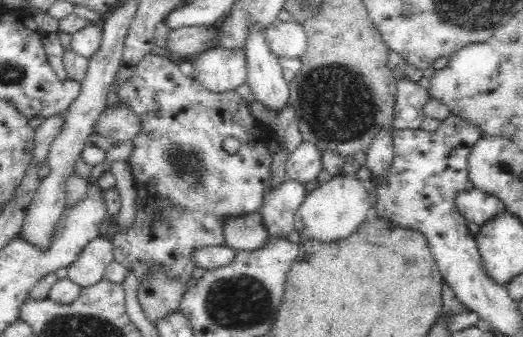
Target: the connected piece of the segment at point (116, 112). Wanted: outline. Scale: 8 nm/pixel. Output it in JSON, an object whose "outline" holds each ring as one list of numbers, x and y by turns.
{"outline":[[127,105,104,109,93,127,95,133,113,137,115,145,125,139,134,139,141,131,139,116]]}

